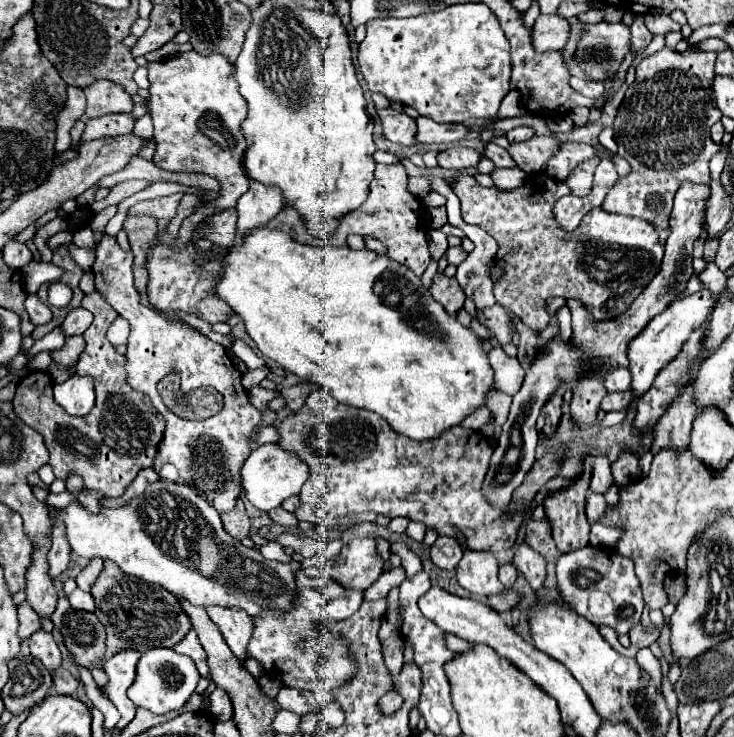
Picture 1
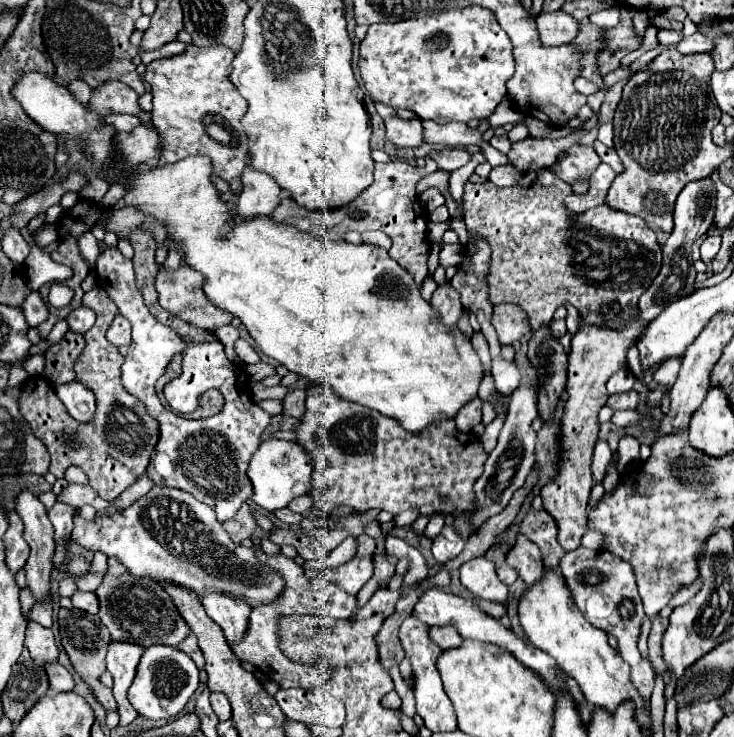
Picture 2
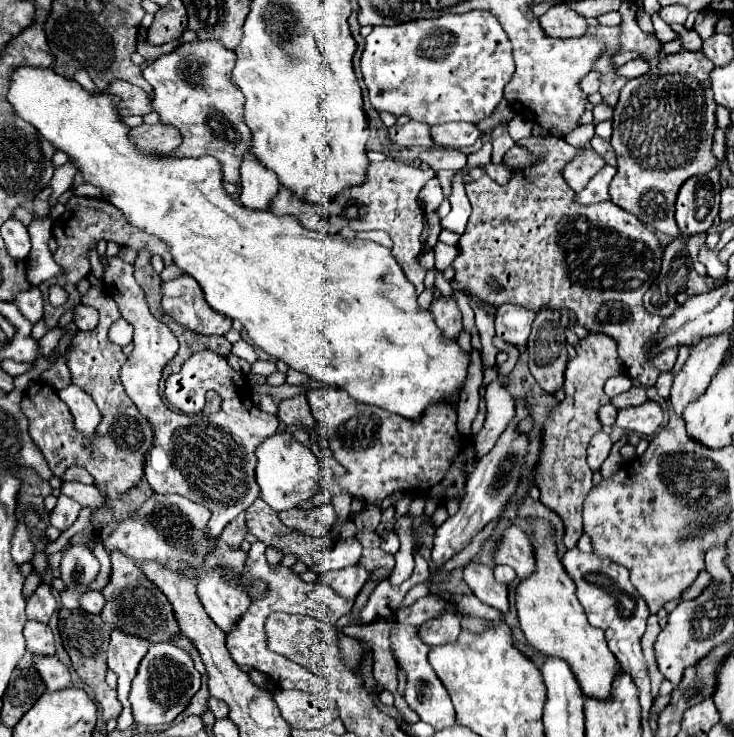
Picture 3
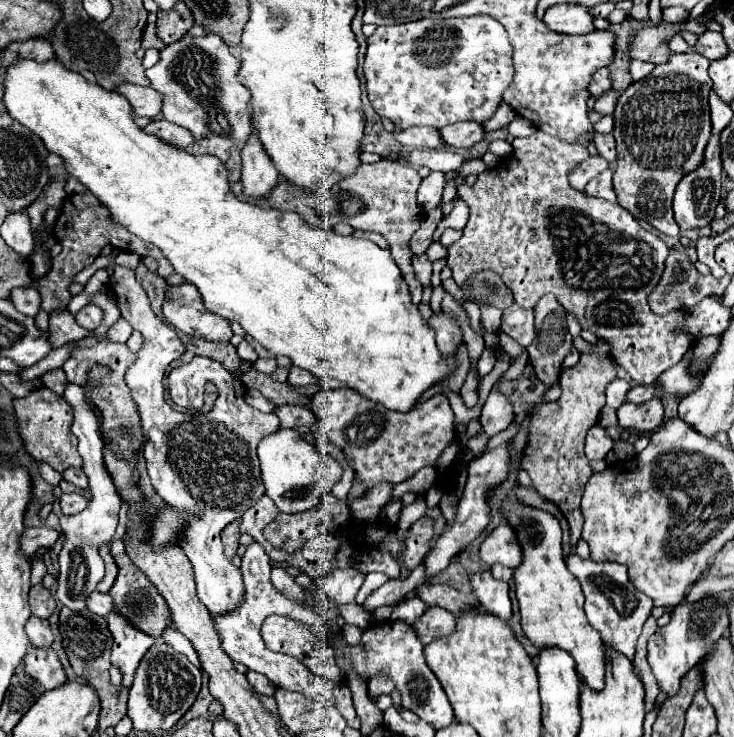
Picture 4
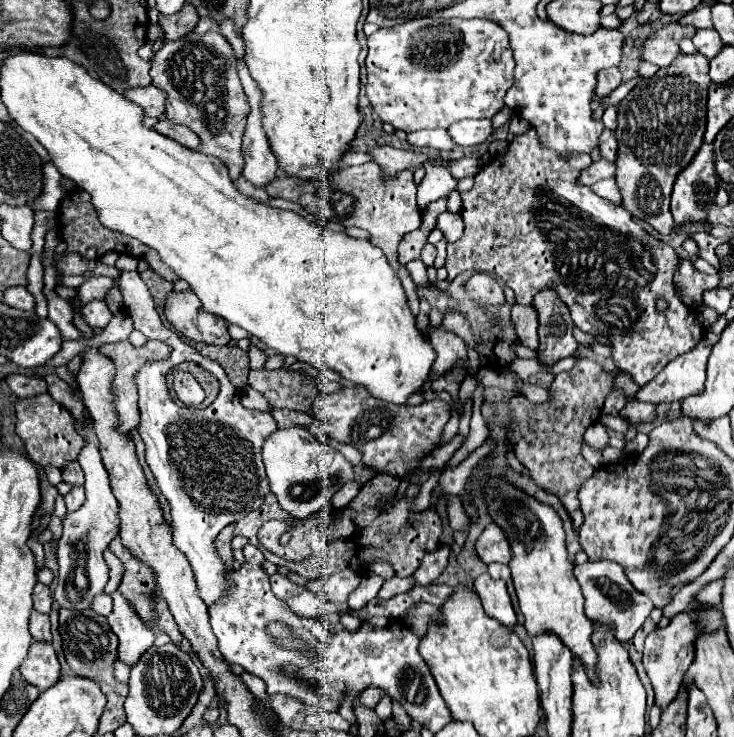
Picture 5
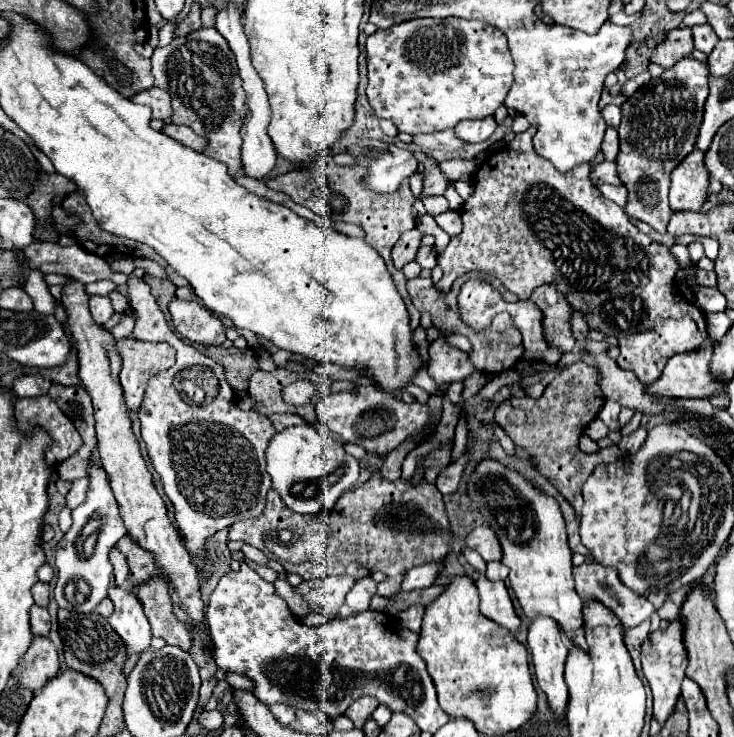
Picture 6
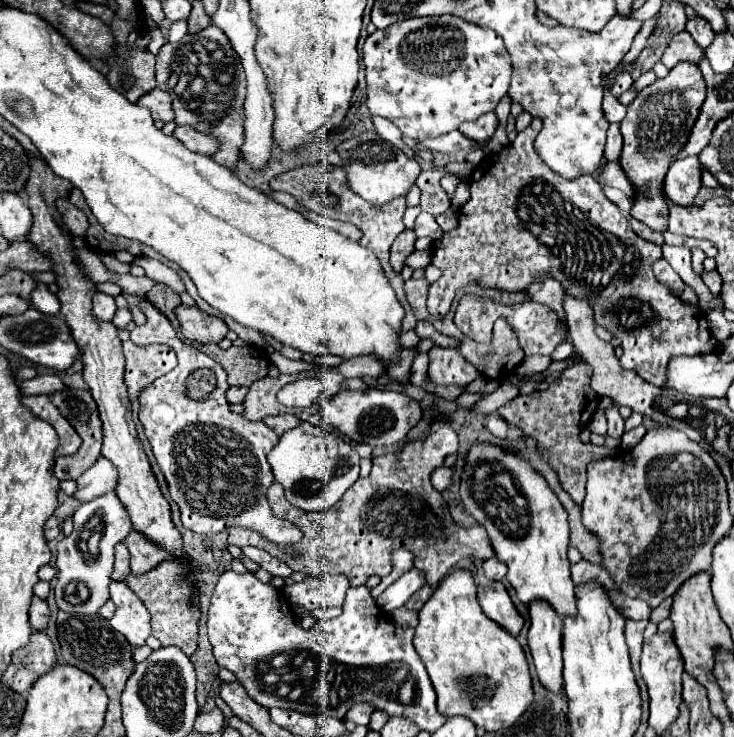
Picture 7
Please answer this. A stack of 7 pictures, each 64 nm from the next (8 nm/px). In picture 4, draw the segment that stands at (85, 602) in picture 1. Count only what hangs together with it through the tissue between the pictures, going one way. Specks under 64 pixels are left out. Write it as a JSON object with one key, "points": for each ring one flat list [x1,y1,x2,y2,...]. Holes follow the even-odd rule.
{"points":[[92,592,86,600,86,608,94,614,100,614,100,616,106,616,112,612,114,604,112,604,112,596,110,594,102,594,102,592]]}

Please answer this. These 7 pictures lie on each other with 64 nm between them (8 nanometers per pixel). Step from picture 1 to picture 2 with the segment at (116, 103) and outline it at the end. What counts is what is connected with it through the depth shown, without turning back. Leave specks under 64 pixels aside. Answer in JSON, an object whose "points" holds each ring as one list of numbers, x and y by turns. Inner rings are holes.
{"points":[[108,80,94,90,90,106,102,116,106,116,106,114,140,114,142,108,138,104,138,98,140,96,132,88,128,88,128,84]]}

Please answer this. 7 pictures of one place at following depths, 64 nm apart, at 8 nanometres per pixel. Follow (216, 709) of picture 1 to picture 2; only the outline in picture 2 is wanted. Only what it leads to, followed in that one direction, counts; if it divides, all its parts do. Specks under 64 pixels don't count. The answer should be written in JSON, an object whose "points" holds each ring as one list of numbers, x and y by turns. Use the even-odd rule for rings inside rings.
{"points":[[210,694,210,704,212,704,212,710,218,716,218,720,230,720,232,708,224,694]]}

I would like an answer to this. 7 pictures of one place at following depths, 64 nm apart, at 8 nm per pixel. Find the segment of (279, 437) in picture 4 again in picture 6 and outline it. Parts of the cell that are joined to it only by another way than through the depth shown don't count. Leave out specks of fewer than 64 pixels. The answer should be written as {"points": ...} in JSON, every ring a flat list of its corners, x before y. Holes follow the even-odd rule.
{"points":[[310,424,284,428,266,450,266,470,272,476,272,488,278,490,286,506,300,514,316,514,332,508,338,498,358,480,360,464,344,452,344,446,328,436,320,436]]}

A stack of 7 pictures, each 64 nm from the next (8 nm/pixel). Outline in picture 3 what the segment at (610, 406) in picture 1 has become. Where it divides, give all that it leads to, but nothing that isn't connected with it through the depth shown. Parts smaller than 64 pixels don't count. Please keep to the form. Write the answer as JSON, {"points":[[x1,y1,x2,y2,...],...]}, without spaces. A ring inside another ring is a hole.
{"points":[[632,386,628,392,624,392,622,396,614,396,610,402,612,402,616,408,626,408,626,406,644,404,646,400,648,400,646,388,644,388,644,386]]}

